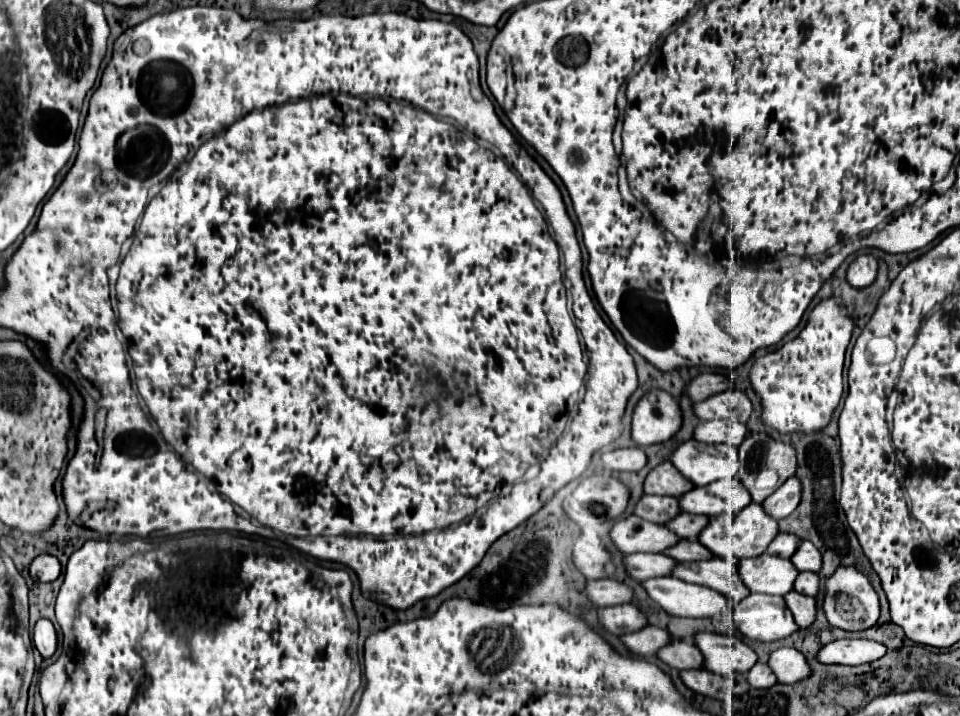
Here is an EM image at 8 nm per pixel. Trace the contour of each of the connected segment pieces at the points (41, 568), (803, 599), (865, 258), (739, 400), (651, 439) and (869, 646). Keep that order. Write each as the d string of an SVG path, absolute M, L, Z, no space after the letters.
M41 554L29 566L29 574L35 582L53 582L61 574L61 564L49 554Z
M787 592L785 596L787 608L793 612L793 618L797 620L797 626L807 628L815 620L815 600L811 596L799 594L799 592Z
M871 254L857 256L847 270L847 280L855 288L869 286L875 280L875 276L877 276L877 260Z
M725 390L709 396L709 400L695 402L693 412L699 420L729 418L737 422L747 422L753 412L753 404L741 390Z
M655 392L655 396L657 402L649 402L649 398L643 396L633 410L631 440L637 446L665 442L681 426L681 410L675 398L667 392Z
M835 640L819 648L815 658L823 664L865 664L881 658L885 654L885 646L873 640Z

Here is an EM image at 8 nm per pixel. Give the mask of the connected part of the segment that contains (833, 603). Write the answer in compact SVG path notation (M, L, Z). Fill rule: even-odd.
M841 566L825 580L823 612L831 626L851 630L851 632L865 630L865 628L871 628L879 618L879 598L873 586L869 584L869 580L857 568Z

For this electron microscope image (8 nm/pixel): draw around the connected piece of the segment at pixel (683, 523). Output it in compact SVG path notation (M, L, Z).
M679 514L673 520L669 520L665 524L665 528L669 528L671 532L675 532L681 538L691 538L695 540L697 534L703 530L703 526L709 522L709 516L695 516L695 514Z

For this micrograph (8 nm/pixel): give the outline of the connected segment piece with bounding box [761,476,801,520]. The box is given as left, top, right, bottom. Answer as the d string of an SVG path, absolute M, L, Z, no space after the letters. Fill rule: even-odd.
M791 476L769 498L765 498L765 502L761 506L763 506L767 516L773 516L775 520L781 520L797 508L799 496L801 496L801 484L795 476Z

